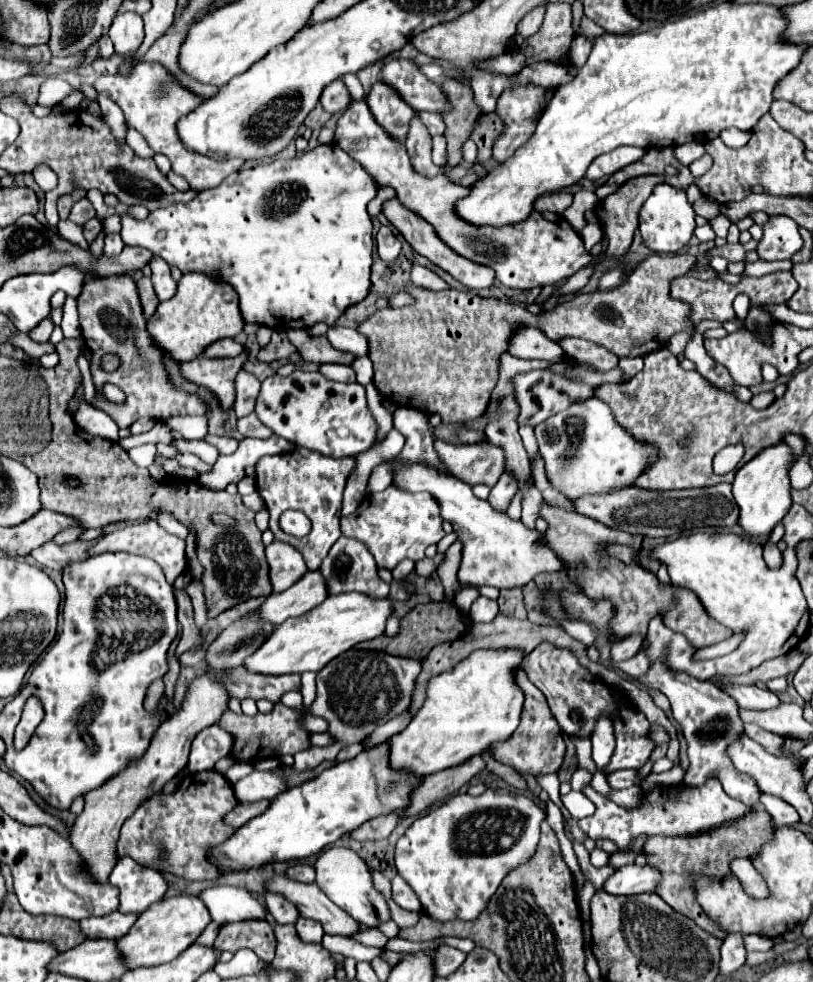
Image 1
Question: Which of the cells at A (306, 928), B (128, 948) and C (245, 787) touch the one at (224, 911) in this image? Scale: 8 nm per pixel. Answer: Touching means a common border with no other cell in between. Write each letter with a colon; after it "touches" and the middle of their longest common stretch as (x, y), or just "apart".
A: apart
B: touches (206, 908)
C: apart

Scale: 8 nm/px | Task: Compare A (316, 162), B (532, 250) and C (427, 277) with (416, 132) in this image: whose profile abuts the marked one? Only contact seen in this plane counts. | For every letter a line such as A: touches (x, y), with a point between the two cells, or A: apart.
A: apart
B: touches (413, 166)
C: apart

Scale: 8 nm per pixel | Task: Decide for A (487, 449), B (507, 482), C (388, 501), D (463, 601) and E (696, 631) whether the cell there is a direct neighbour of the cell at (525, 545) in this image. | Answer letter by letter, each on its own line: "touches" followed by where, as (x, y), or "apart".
A: touches (461, 480)
B: touches (494, 507)
C: touches (422, 491)
D: touches (467, 588)
E: touches (556, 551)

